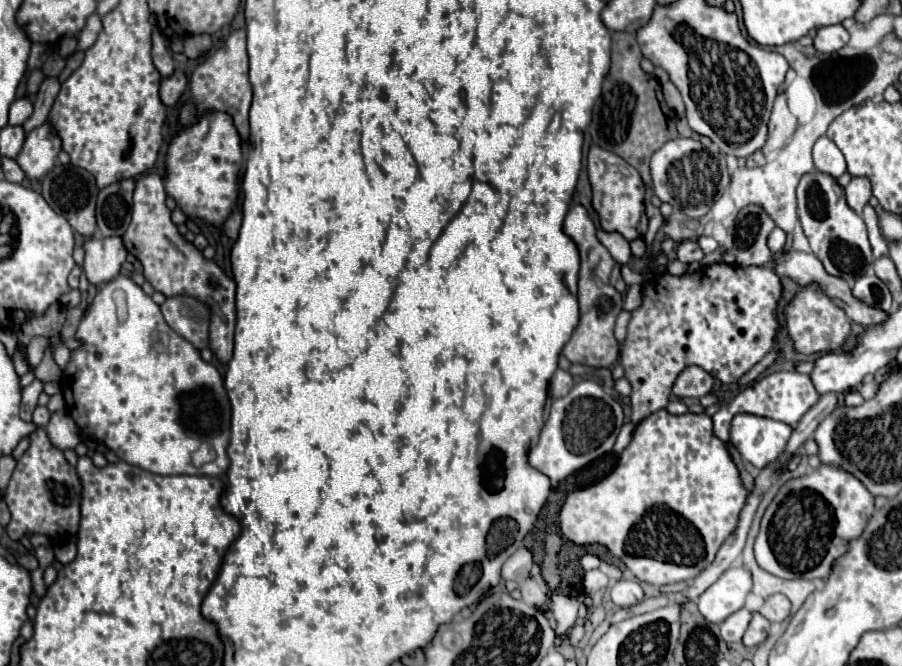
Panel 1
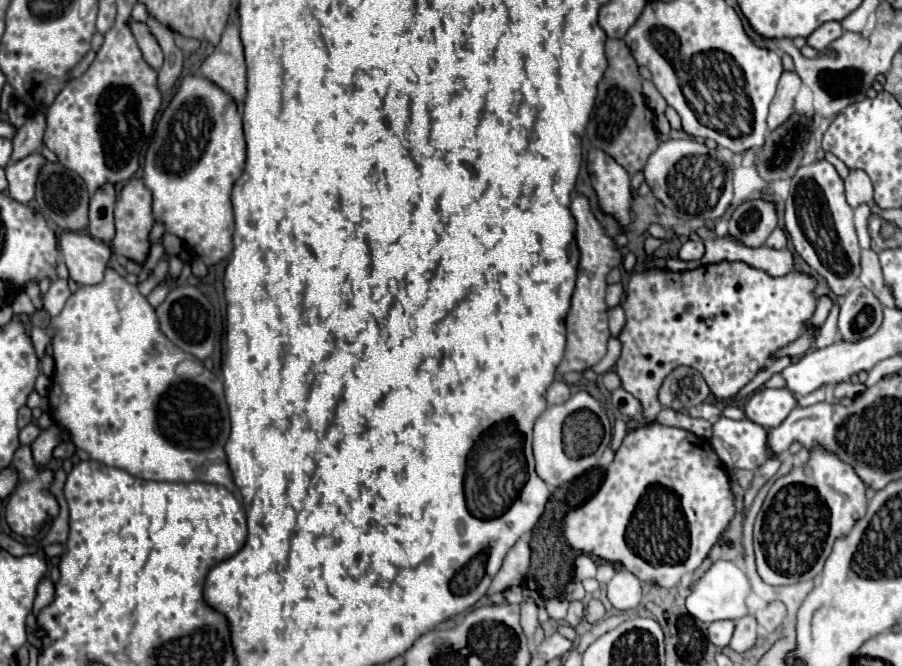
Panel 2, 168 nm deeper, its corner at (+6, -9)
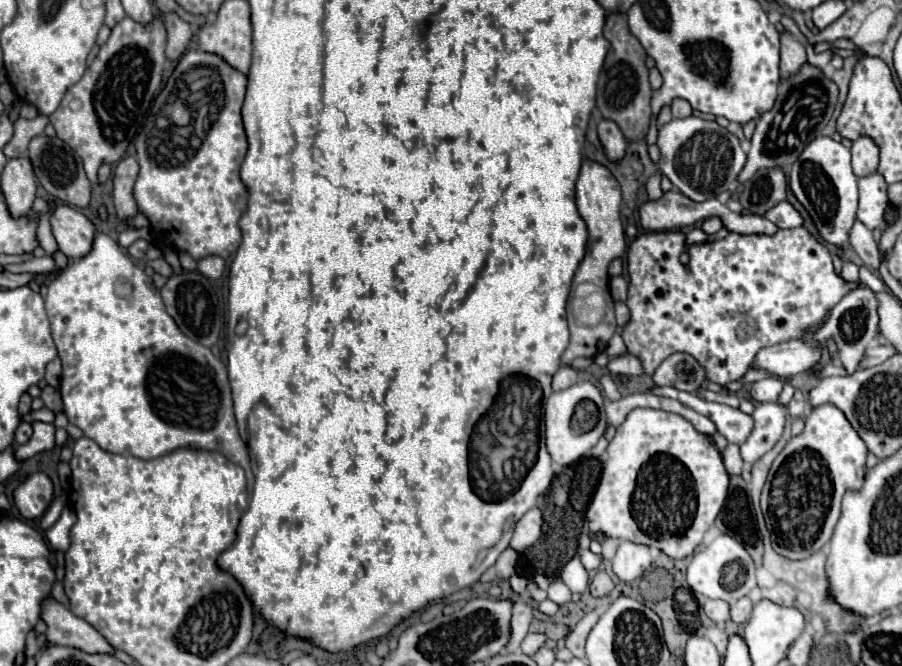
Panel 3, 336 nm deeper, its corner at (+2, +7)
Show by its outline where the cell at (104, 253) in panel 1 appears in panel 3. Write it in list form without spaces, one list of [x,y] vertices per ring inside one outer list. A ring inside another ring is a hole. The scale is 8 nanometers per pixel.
[[[60,204],[50,216],[50,224],[58,248],[68,258],[84,258],[86,254],[90,254],[96,226],[82,212],[72,206]]]

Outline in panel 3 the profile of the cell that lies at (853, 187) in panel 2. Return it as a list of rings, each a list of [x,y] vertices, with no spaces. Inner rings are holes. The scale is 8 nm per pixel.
[[[862,136],[852,144],[852,170],[858,178],[874,174],[878,168],[878,148],[876,144]]]

